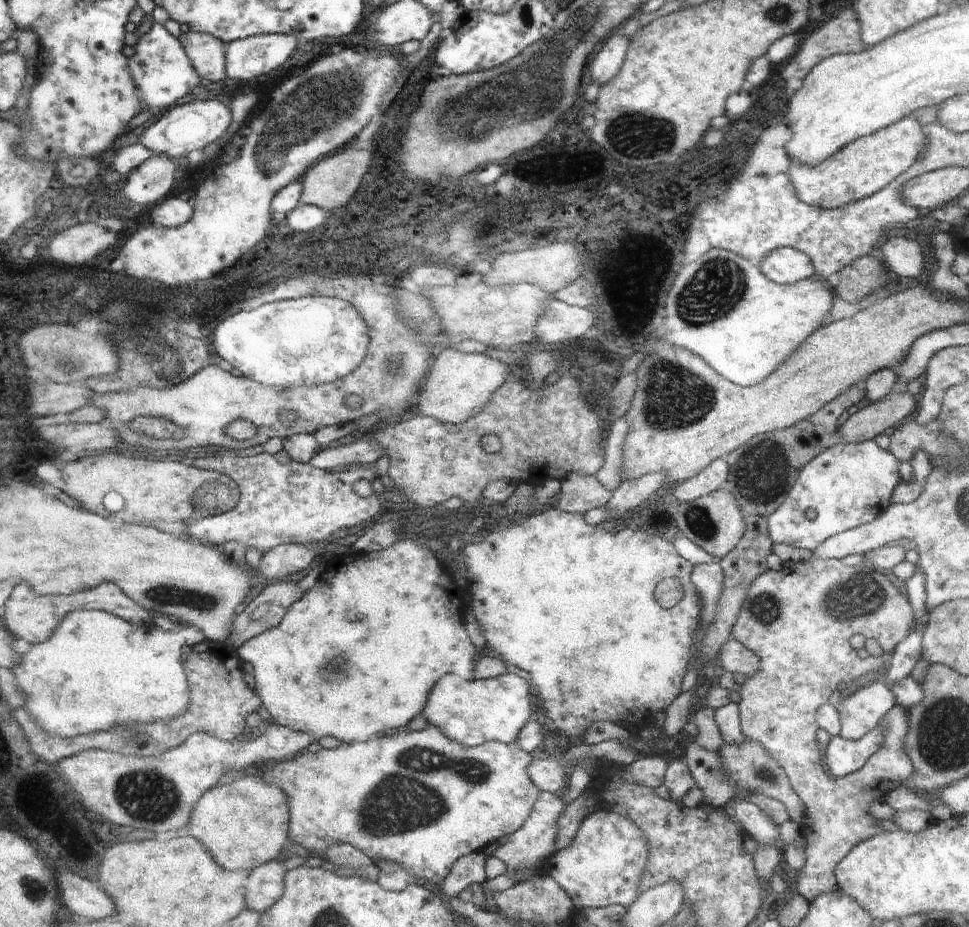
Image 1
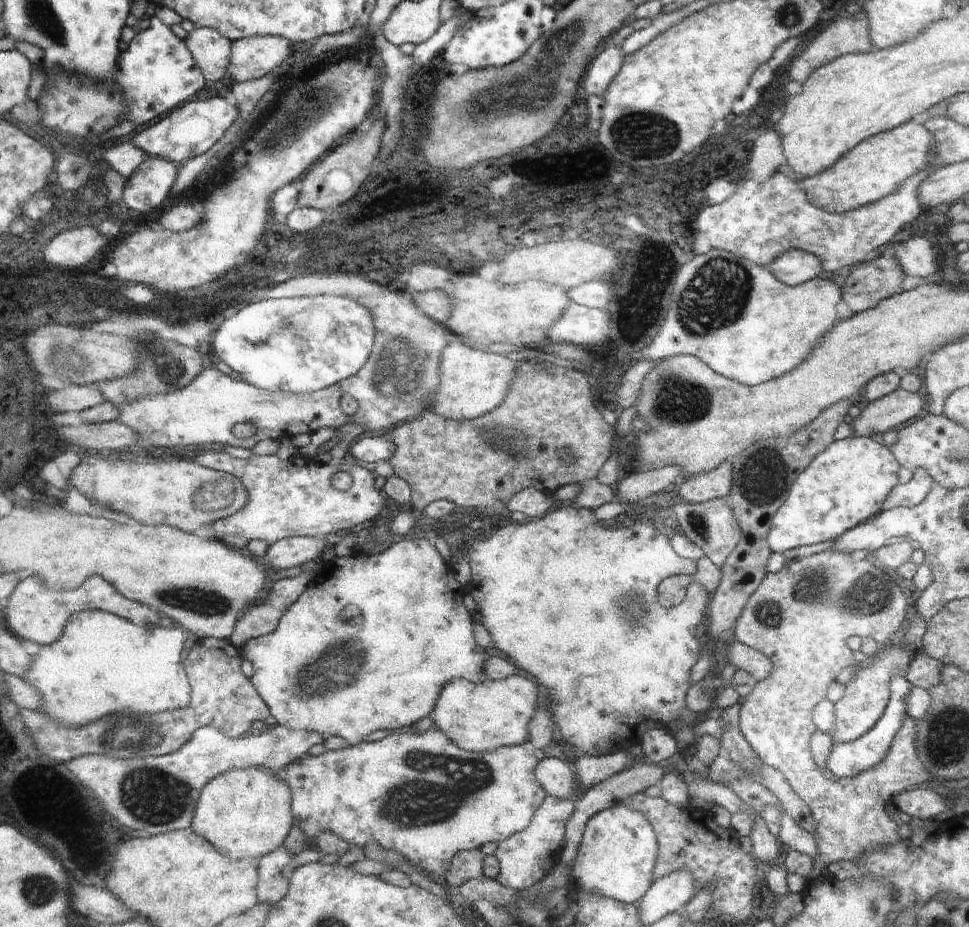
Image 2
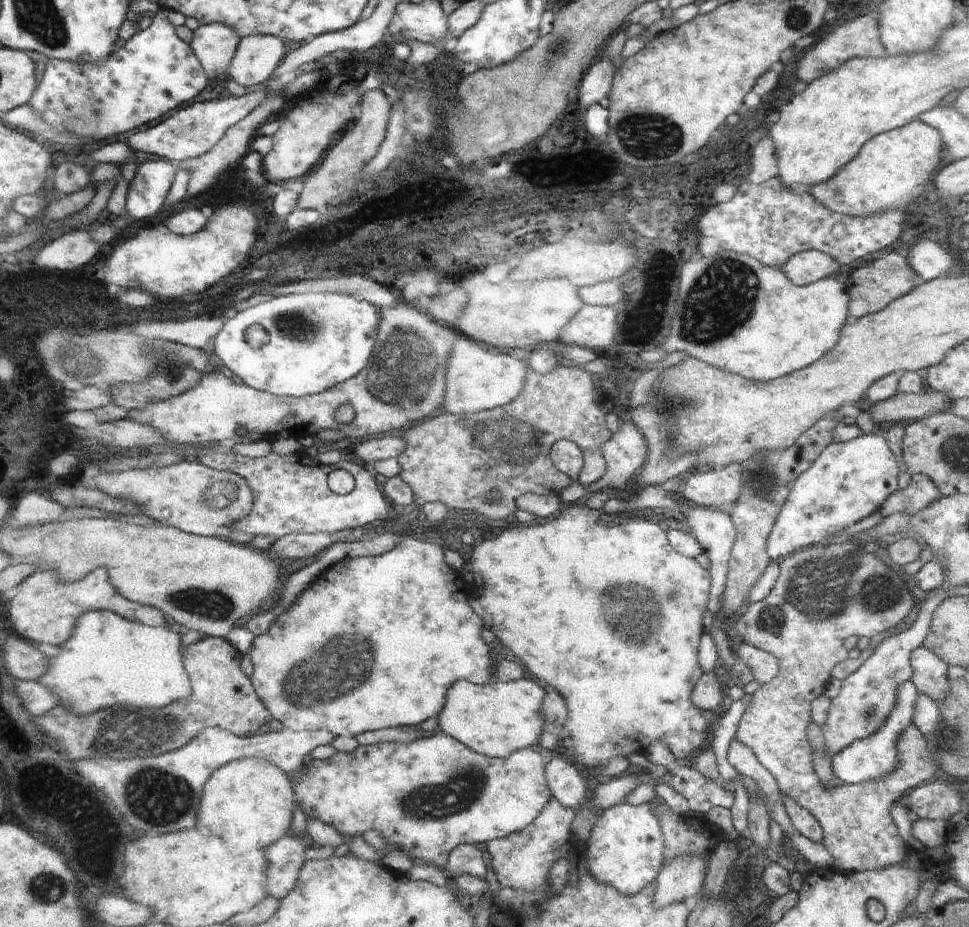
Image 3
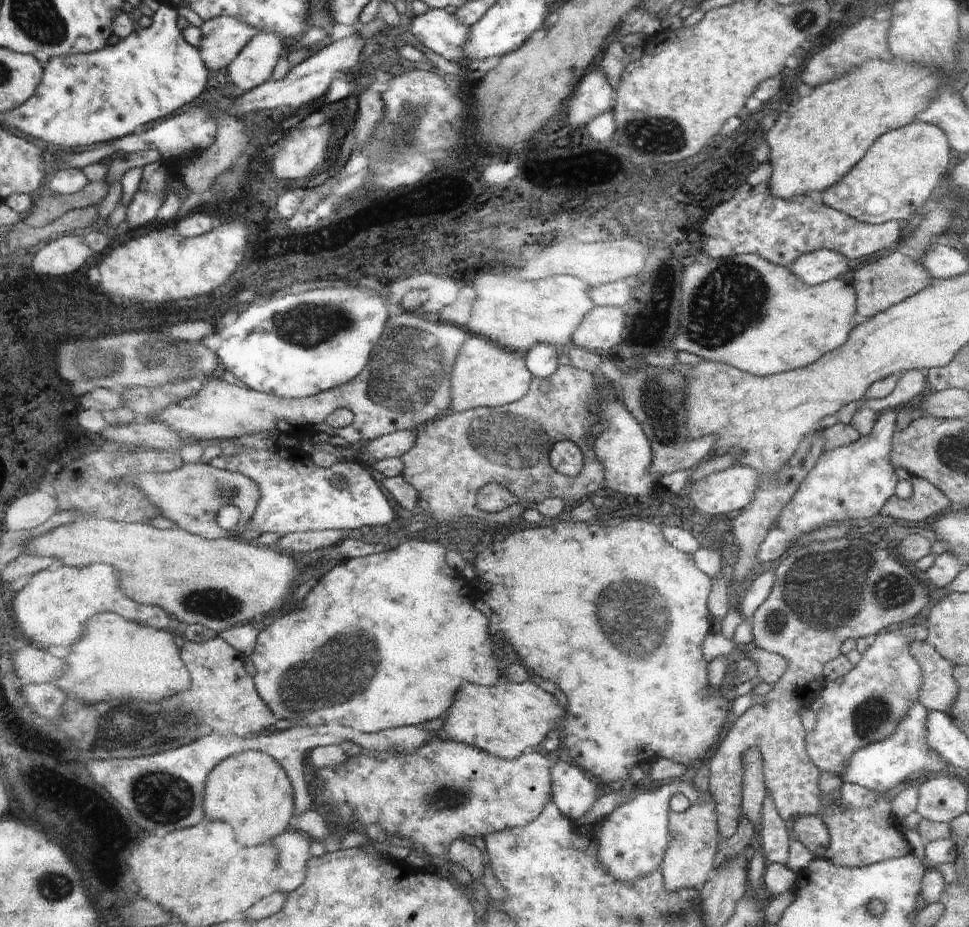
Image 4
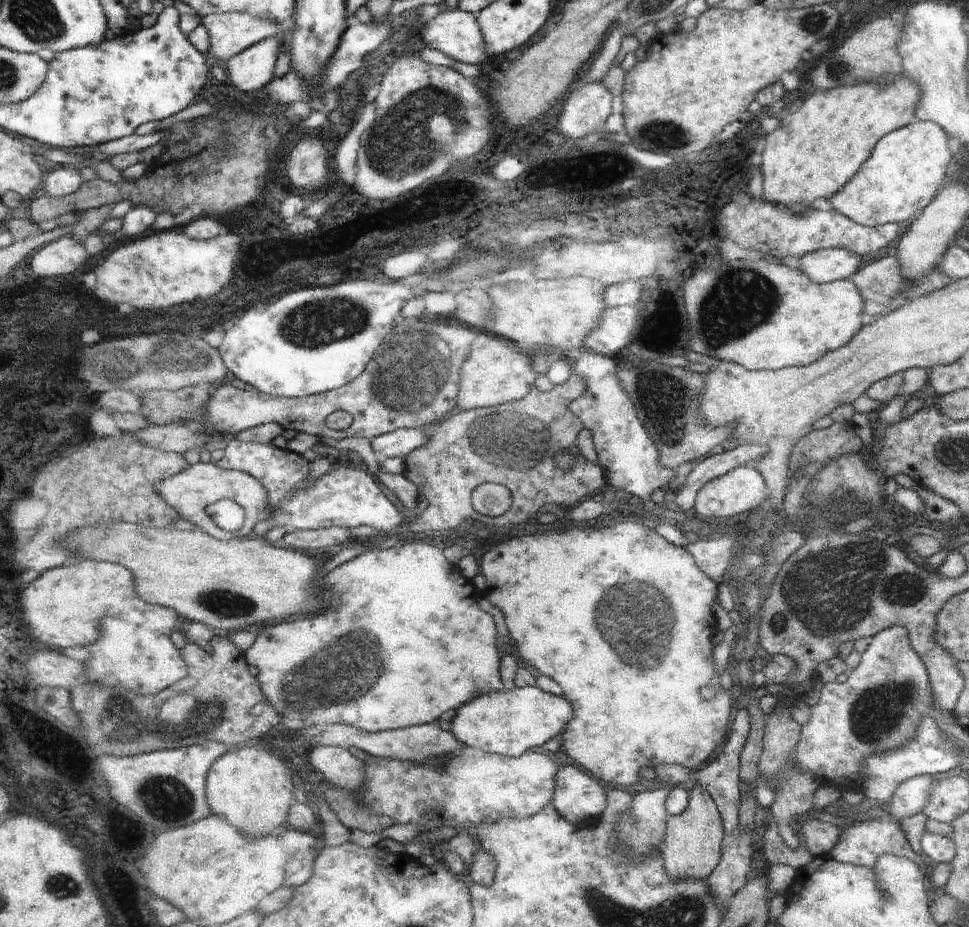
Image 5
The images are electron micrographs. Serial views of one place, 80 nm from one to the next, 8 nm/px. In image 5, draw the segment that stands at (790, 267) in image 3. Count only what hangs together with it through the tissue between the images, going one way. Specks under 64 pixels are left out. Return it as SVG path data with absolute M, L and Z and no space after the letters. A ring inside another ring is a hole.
M820 249L801 258L800 270L812 282L822 284L850 279L859 264L860 257L846 249Z

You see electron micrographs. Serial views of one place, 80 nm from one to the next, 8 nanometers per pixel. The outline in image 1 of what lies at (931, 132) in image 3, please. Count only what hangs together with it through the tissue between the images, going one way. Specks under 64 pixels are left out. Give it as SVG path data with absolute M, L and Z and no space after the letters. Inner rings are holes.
M910 116L893 124L849 142L820 164L812 166L792 159L787 175L796 188L798 198L810 206L833 209L872 196L900 177L900 172L916 164L918 156L923 154L925 133Z

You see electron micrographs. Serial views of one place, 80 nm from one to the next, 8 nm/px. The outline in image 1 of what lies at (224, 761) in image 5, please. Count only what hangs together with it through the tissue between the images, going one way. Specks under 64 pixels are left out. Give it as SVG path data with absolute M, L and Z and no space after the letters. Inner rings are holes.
M249 770L246 776L227 785L216 784L193 806L194 814L190 816L190 830L188 834L198 838L212 854L214 860L224 866L226 870L226 850L228 850L228 866L232 870L252 870L280 857L280 850L284 848L284 842L289 837L288 822L290 822L289 803L284 791L276 785L266 784L260 774L255 770Z

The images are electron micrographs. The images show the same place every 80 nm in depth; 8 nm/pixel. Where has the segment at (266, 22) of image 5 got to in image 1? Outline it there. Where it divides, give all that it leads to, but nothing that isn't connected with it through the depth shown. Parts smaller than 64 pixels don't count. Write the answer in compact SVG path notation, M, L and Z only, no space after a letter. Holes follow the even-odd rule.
M188 31L182 33L178 40L189 55L194 70L203 79L220 82L227 77L225 71L225 46L221 40L208 33Z

